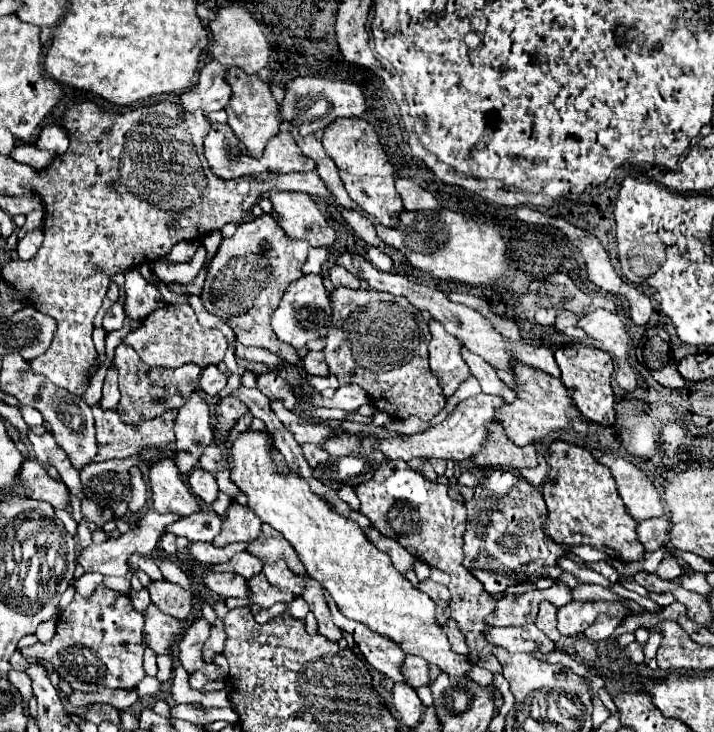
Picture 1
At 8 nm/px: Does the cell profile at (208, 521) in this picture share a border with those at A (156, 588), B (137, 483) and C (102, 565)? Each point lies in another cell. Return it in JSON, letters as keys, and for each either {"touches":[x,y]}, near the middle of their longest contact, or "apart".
{"A":"apart","B":"apart","C":{"touches":[172,523]}}

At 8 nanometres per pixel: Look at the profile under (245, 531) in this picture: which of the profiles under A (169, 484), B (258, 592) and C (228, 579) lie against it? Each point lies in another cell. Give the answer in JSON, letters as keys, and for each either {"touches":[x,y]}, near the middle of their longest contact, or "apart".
{"A":"apart","B":"apart","C":"apart"}

